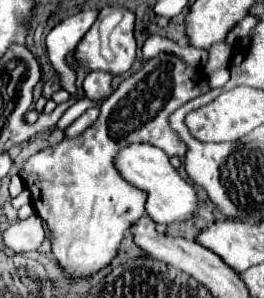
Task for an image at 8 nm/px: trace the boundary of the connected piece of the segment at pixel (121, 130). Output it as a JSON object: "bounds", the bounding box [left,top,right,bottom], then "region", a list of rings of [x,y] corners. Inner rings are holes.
{"bounds":[20,54,208,280],"region":[[[160,54],[156,58],[150,58],[144,62],[142,70],[136,74],[128,76],[114,92],[112,96],[100,106],[100,116],[98,120],[84,130],[76,138],[64,138],[60,144],[48,146],[34,156],[26,160],[26,164],[20,170],[20,178],[24,180],[26,188],[30,190],[30,200],[38,212],[38,216],[46,222],[50,230],[50,242],[52,242],[52,256],[58,260],[58,266],[64,270],[66,278],[70,280],[84,280],[90,278],[92,274],[100,272],[106,268],[118,254],[118,246],[128,234],[128,230],[144,216],[144,202],[146,196],[144,192],[132,188],[126,180],[122,180],[116,172],[114,158],[118,148],[124,144],[132,142],[148,142],[154,144],[156,148],[162,148],[170,158],[178,156],[184,158],[186,146],[178,142],[176,134],[168,126],[168,116],[186,104],[188,100],[206,94],[208,88],[208,78],[204,70],[190,68],[186,66],[180,58],[170,56],[170,54]]]}

